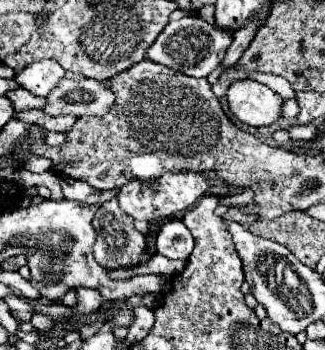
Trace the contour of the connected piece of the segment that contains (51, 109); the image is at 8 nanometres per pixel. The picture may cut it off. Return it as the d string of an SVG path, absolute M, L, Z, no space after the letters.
M62 79L60 85L56 85L44 105L44 115L58 117L58 115L96 115L102 117L108 113L110 105L114 103L114 95L106 89L106 83L82 79Z

